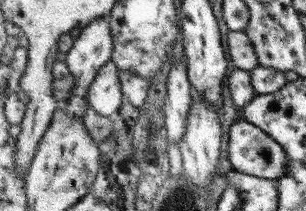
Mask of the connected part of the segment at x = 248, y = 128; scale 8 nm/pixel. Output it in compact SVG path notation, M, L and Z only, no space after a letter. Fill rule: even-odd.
M246 120L231 129L229 160L237 172L273 180L285 176L289 166L286 150L264 129Z

